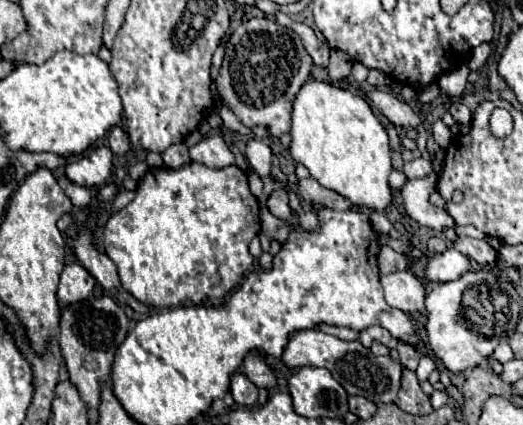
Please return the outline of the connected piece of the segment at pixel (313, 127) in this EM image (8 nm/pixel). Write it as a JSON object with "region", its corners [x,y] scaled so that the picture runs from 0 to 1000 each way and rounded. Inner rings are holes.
{"region":[[[587,191],[564,228],[560,242],[560,299],[556,299],[556,369],[568,384],[579,384],[595,416],[610,426],[610,435],[648,454],[652,464],[667,468],[671,482],[683,492],[717,492],[717,496],[744,496],[751,478],[751,454],[744,440],[744,407],[748,407],[748,351],[744,322],[725,280],[713,271],[698,228],[679,224],[660,209],[644,209],[629,195],[614,191]]]}

